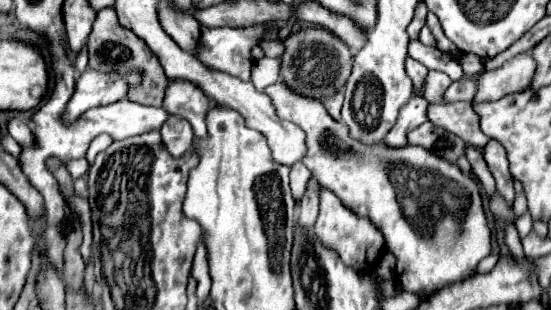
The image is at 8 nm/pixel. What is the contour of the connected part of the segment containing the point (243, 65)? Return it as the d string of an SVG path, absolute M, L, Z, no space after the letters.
M264 24L250 28L200 26L200 46L194 52L194 58L206 68L226 72L240 80L250 80L250 68L254 64L250 48L260 36L264 36L264 32Z

